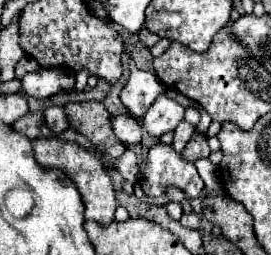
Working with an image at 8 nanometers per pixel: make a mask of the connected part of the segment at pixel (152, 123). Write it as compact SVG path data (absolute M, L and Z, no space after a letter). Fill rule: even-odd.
M158 95L156 101L146 111L146 117L142 119L144 129L150 133L150 137L160 139L164 133L174 131L176 125L184 117L184 107L178 105L174 99L166 95Z

